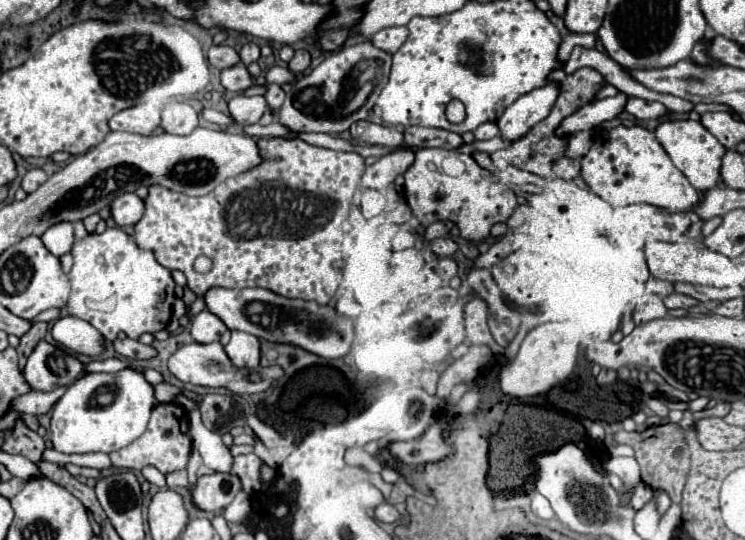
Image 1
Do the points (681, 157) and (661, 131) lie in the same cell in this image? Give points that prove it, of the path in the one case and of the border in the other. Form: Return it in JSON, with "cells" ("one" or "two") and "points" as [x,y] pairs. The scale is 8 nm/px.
{"cells":"one","points":[[672,148]]}

